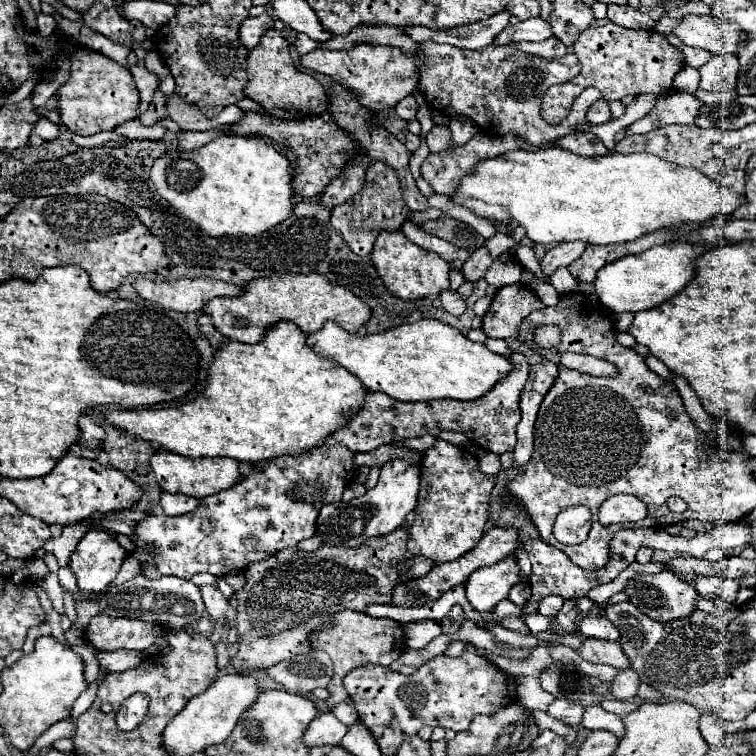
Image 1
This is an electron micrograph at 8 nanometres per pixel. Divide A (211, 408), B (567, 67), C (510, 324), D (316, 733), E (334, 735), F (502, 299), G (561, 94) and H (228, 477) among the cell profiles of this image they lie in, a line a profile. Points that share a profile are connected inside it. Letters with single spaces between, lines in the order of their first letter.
A
B
C F
D E
G
H

